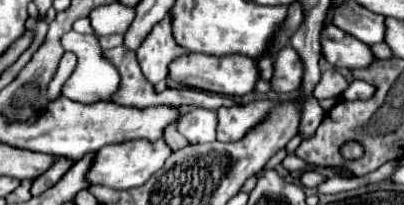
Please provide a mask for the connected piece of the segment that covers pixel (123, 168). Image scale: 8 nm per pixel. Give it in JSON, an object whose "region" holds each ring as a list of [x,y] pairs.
{"region":[[[163,139],[151,143],[151,141],[125,141],[125,143],[115,143],[115,145],[105,145],[101,147],[93,163],[87,171],[87,181],[91,185],[105,185],[111,189],[131,189],[143,185],[157,169],[161,169],[161,163],[171,155],[171,149]]]}

